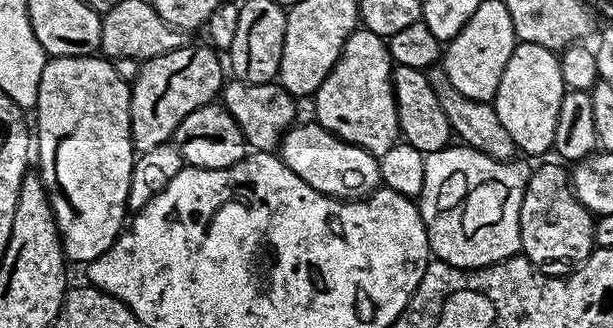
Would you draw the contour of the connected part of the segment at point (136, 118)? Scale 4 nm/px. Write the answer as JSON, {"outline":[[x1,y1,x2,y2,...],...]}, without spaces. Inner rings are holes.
{"outline":[[188,43,177,51,169,51,165,55,153,58,140,68,139,78,131,86,131,141,139,153,168,144,174,138,175,129,181,123,181,119,185,119,189,111,197,111,197,107,210,105,220,96,225,84,224,62,223,65,219,62,220,54,210,44,202,44]]}

